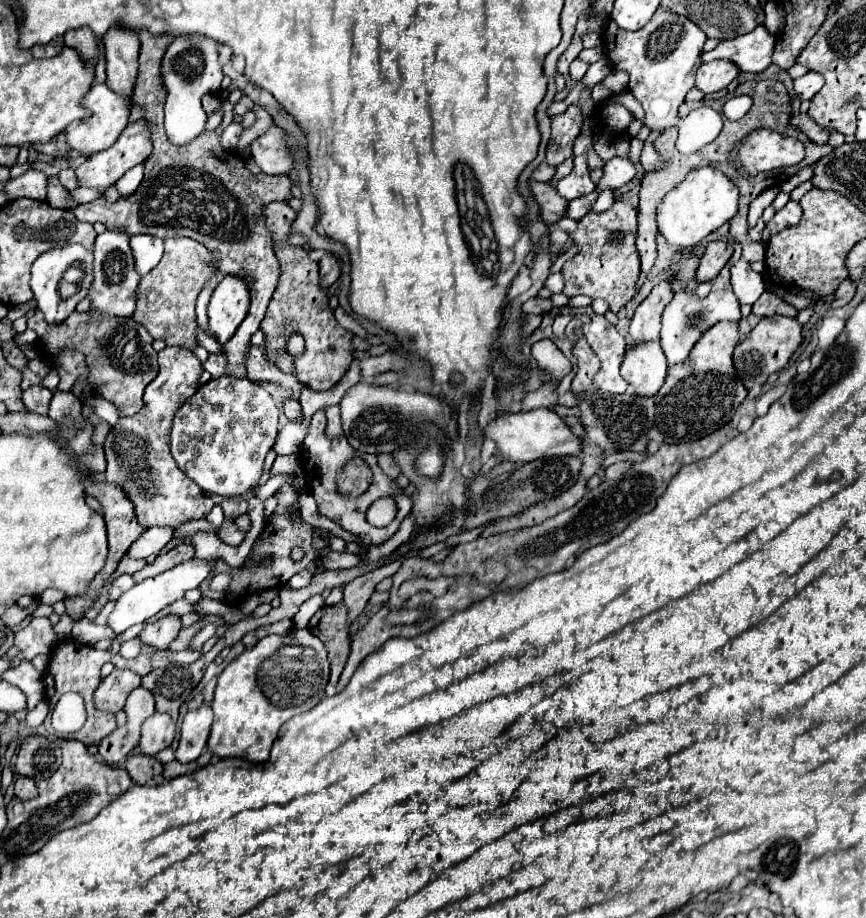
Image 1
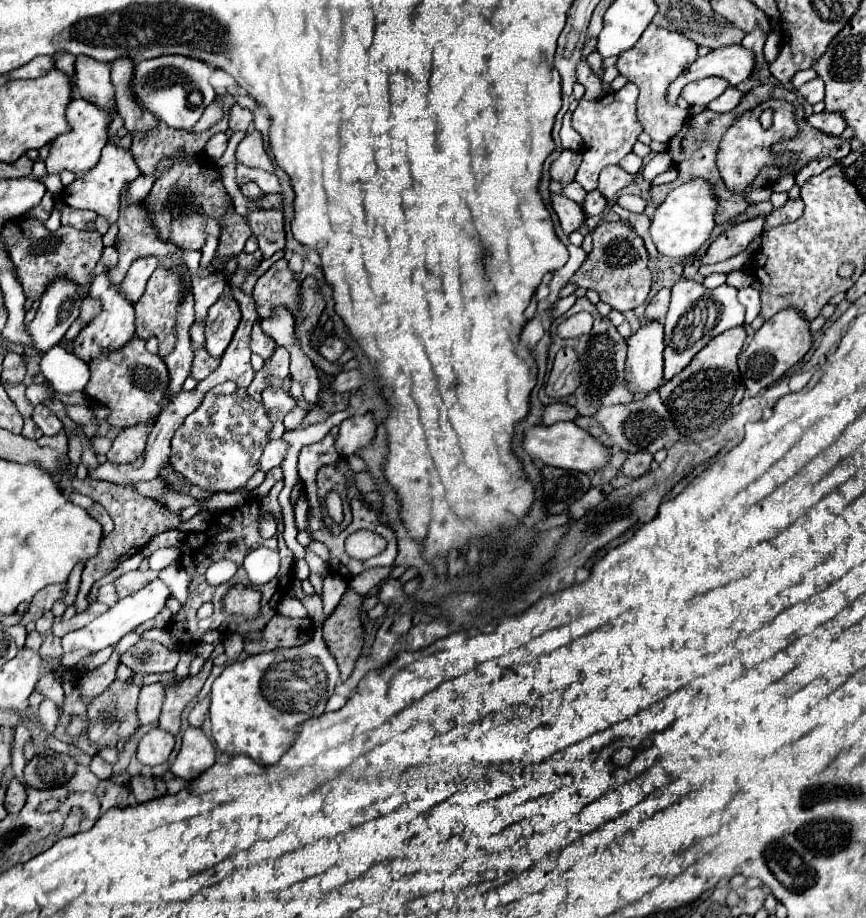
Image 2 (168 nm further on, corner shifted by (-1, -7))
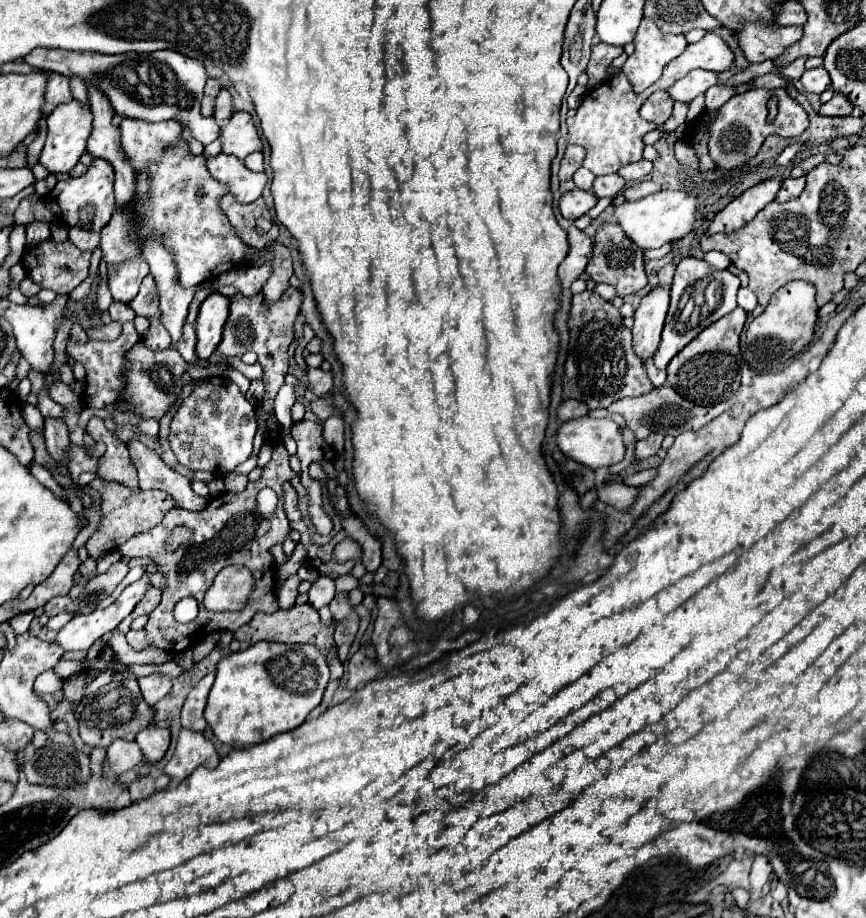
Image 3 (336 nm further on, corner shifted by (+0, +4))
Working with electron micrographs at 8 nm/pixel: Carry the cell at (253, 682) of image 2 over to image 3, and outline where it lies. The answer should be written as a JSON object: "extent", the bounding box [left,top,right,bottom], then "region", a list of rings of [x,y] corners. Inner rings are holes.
{"extent":[205,642,329,744],"region":[[[257,642],[247,650],[227,654],[219,660],[217,678],[205,708],[205,720],[213,734],[225,744],[261,744],[275,734],[301,726],[307,714],[321,704],[329,678],[329,664],[317,646]]]}

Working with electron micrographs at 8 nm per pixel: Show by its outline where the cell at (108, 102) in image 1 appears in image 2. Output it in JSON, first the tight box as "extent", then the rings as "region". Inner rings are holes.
{"extent":[46,99,108,175],"region":[[[72,99],[66,107],[66,121],[70,125],[70,131],[64,135],[58,135],[50,143],[50,153],[46,157],[46,169],[48,173],[56,173],[56,175],[60,175],[62,171],[86,173],[98,163],[100,151],[108,143],[106,115],[102,115],[98,107],[94,107],[92,103],[86,103],[84,99]]]}

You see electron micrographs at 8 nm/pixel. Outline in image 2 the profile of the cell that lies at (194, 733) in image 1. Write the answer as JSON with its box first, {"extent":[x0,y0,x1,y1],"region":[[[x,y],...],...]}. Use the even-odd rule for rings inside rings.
{"extent":[170,727,216,781],"region":[[[188,727],[182,737],[182,749],[176,761],[172,763],[170,771],[180,779],[192,781],[208,767],[212,767],[214,761],[216,761],[216,751],[212,741],[204,735],[202,729]]]}

